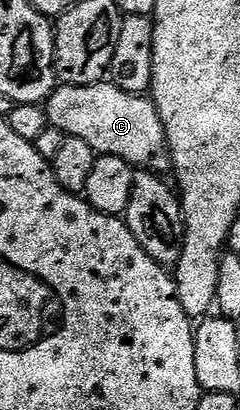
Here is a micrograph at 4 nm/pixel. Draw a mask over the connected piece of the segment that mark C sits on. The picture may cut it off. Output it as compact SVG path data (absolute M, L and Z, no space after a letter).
M107 80L96 85L61 84L48 97L46 112L51 128L90 143L97 155L117 157L140 171L169 172L168 140L151 96L127 93Z

